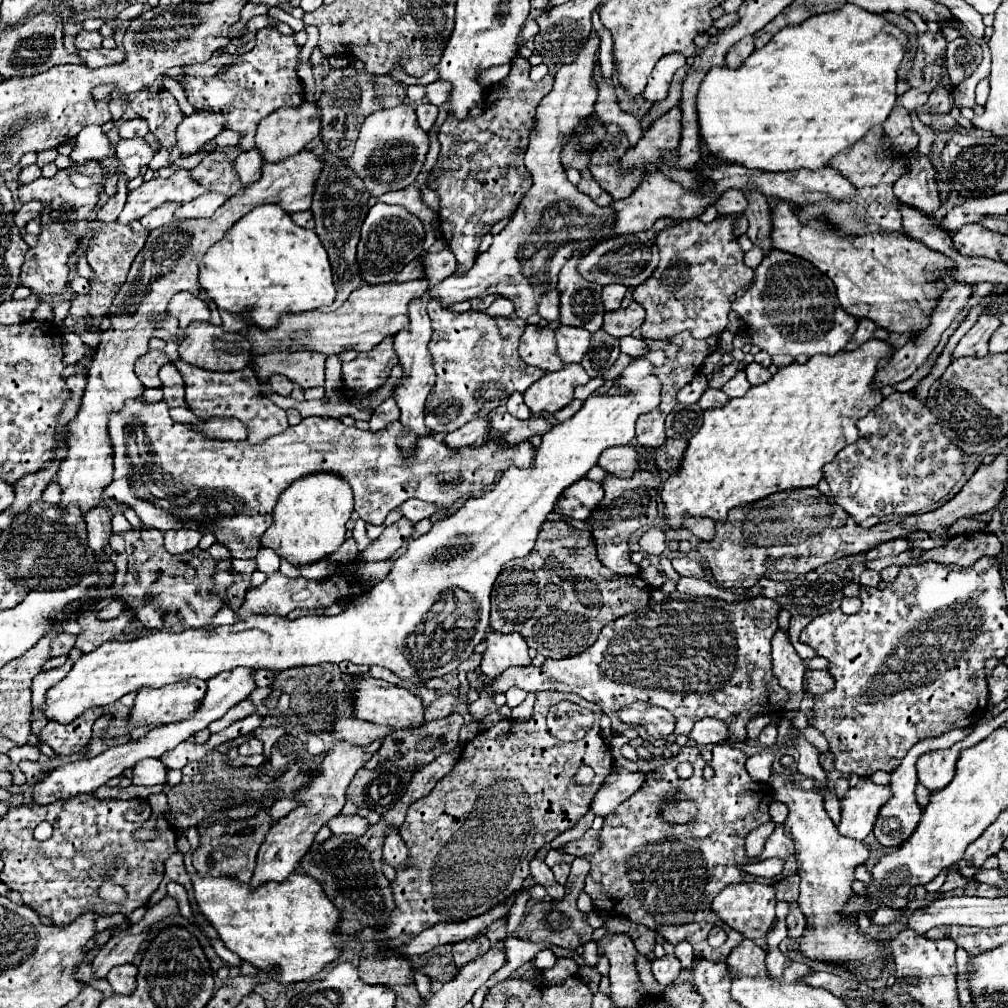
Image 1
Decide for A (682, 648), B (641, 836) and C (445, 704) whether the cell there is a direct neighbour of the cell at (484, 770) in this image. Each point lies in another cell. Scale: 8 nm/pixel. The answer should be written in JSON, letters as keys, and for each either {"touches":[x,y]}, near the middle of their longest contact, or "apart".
{"A":{"touches":[545,690]},"B":"apart","C":"apart"}

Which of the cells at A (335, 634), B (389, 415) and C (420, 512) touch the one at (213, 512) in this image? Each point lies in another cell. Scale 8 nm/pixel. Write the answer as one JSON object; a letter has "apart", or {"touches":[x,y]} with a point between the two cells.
{"A":{"touches":[522,467]},"B":{"touches":[383,428]},"C":{"touches":[420,500]}}

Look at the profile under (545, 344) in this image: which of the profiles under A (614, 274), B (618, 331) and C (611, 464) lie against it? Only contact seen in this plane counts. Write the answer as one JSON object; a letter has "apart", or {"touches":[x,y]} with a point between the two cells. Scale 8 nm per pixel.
{"A":"apart","B":"apart","C":"apart"}

